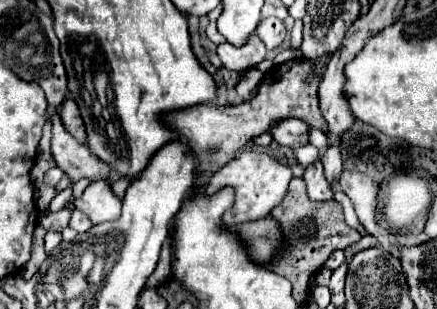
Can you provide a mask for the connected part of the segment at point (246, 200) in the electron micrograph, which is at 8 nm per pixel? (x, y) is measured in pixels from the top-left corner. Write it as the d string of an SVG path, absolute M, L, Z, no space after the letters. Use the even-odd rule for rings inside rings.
M243 151L235 159L231 159L225 167L215 171L207 183L207 193L213 193L225 185L233 185L237 191L235 205L223 215L227 225L239 225L245 221L255 221L267 217L277 203L281 203L287 195L289 181L293 179L293 171L289 165L281 163L277 157L261 153L261 151Z

